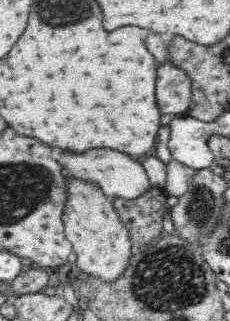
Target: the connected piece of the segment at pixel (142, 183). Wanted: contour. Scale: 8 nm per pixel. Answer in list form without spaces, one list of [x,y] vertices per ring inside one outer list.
[[[90,150],[90,152],[82,152],[82,154],[64,152],[64,154],[60,154],[58,162],[70,175],[82,181],[88,181],[88,183],[96,183],[111,199],[138,199],[149,192],[148,190],[152,187],[142,163],[123,152],[114,152],[114,150]]]

